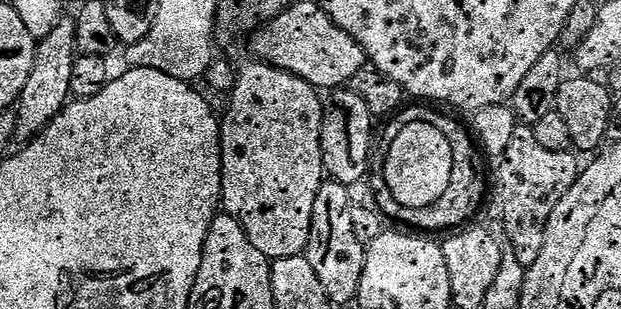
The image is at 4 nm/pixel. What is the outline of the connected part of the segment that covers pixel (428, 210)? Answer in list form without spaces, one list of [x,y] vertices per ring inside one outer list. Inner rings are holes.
[[[443,115],[440,119],[438,118],[437,124],[452,148],[453,170],[452,178],[449,179],[448,190],[441,195],[440,199],[437,199],[436,203],[430,204],[429,207],[404,207],[393,199],[382,202],[379,207],[380,212],[388,220],[406,225],[408,228],[423,233],[445,230],[445,232],[448,232],[462,228],[465,224],[475,219],[473,217],[482,205],[487,191],[487,169],[485,167],[487,161],[470,128],[468,126],[466,128],[459,120],[449,115]],[[391,205],[399,206],[399,213],[391,211]],[[408,209],[409,215],[405,215],[405,211]]]

